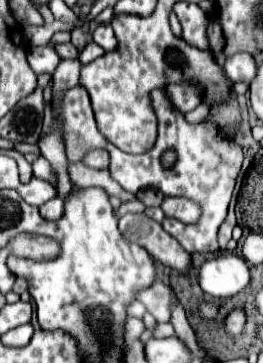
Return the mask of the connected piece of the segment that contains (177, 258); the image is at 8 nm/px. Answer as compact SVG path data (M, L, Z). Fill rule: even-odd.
M125 214L119 218L119 230L129 242L141 244L157 262L169 266L177 272L187 272L191 268L191 254L163 230L163 226L145 214Z

